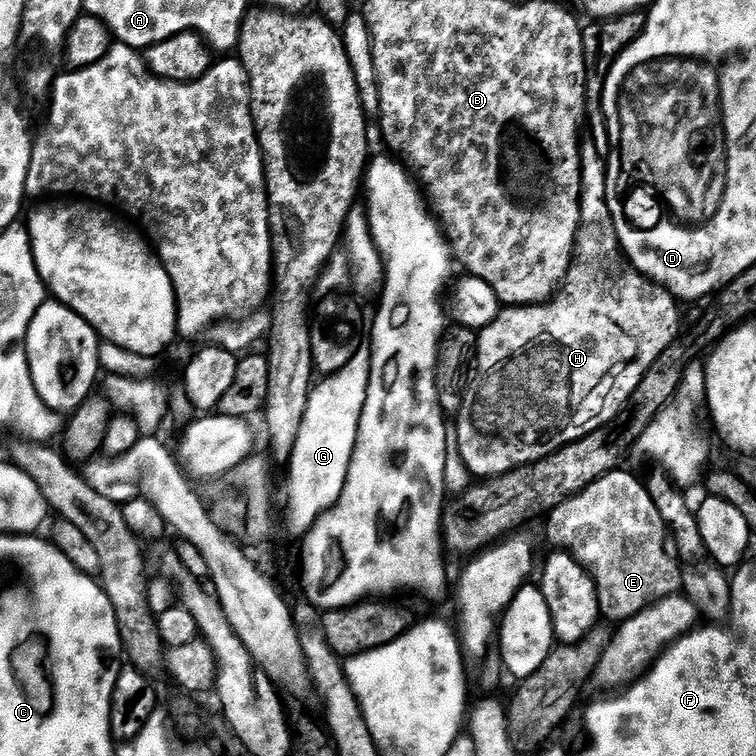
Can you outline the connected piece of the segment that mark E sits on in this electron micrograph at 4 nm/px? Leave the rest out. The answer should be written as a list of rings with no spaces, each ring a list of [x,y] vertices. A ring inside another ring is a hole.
[[[615,470],[598,477],[546,516],[548,540],[553,544],[551,547],[570,553],[588,571],[596,583],[601,617],[608,622],[628,620],[643,608],[649,608],[667,596],[677,595],[682,588],[682,568],[676,565],[677,557],[670,551],[666,523],[656,505],[655,495],[646,487],[644,480],[642,482],[638,477],[622,471]]]

